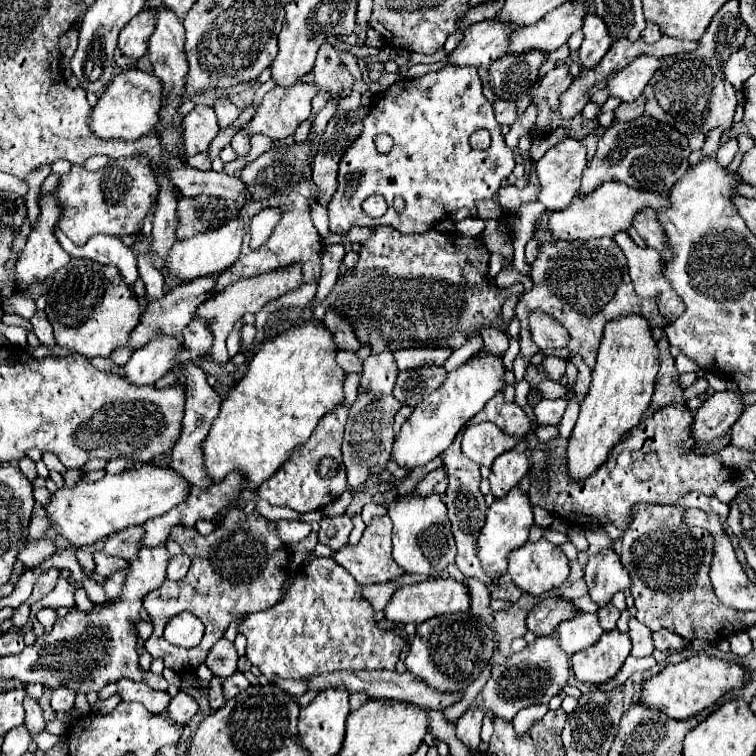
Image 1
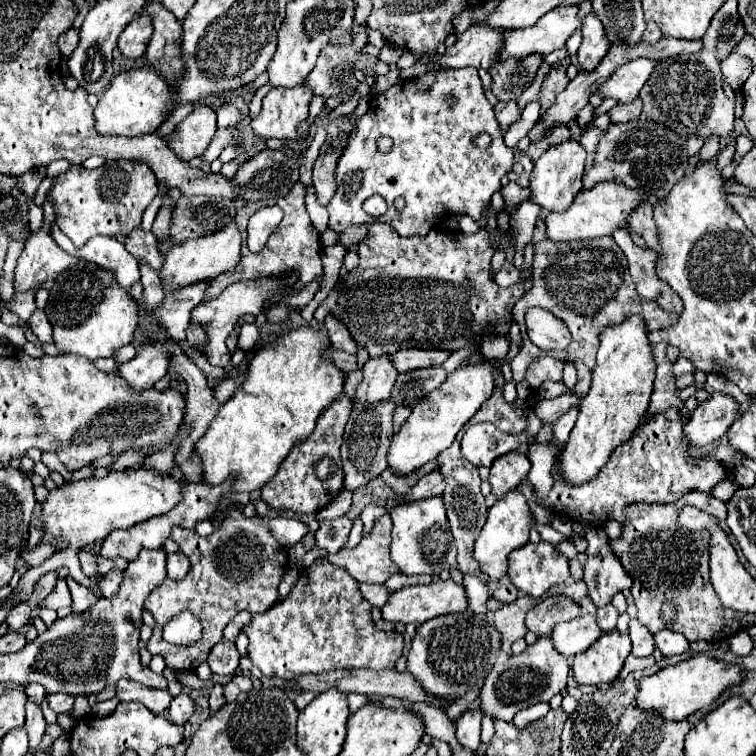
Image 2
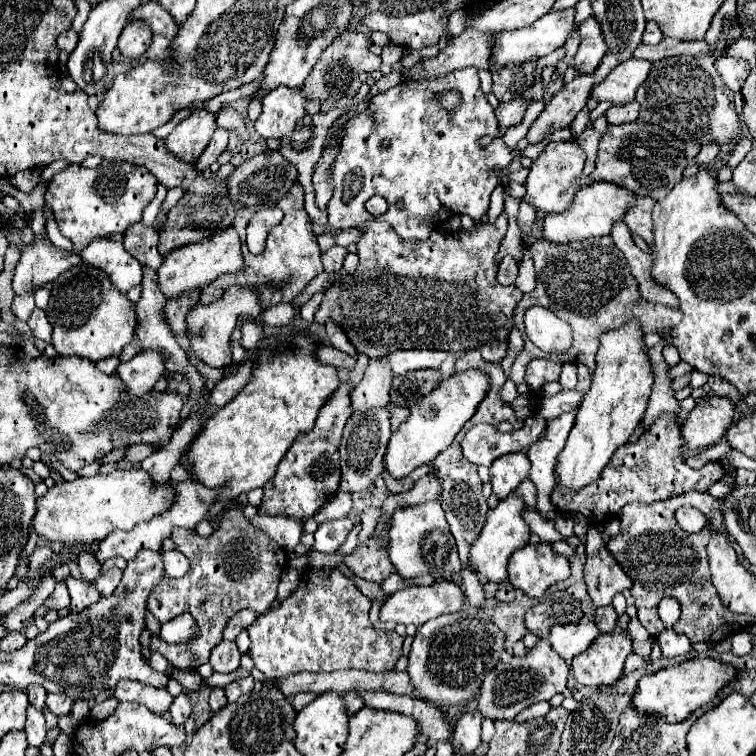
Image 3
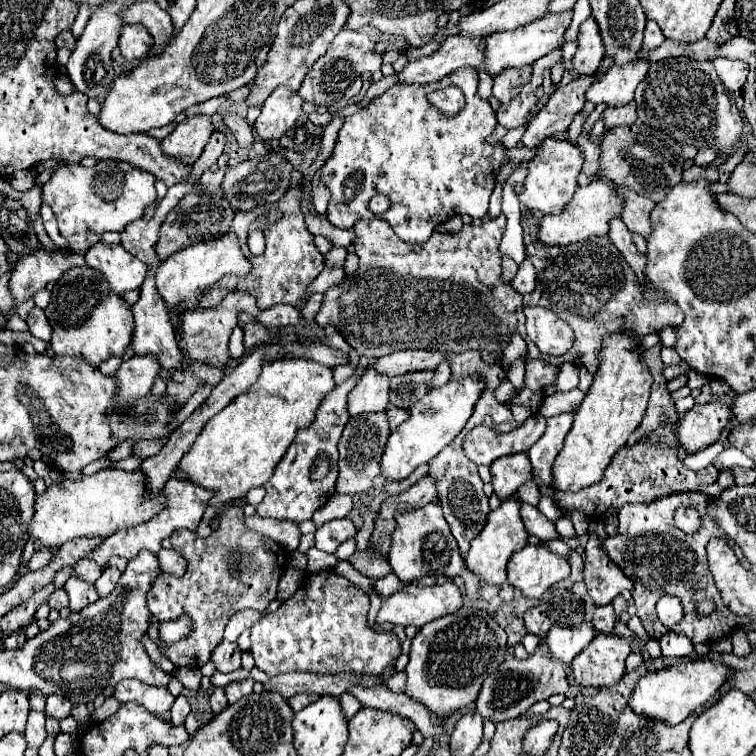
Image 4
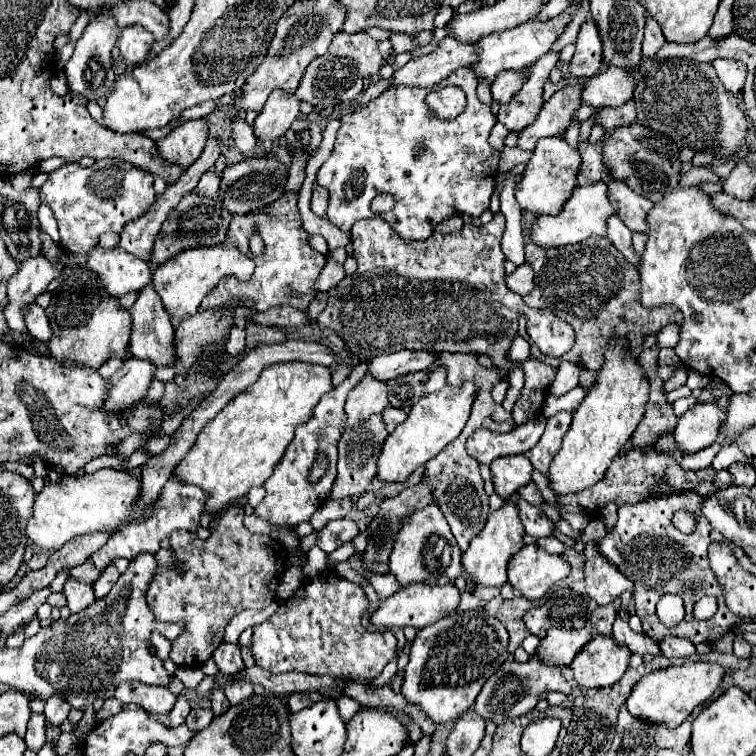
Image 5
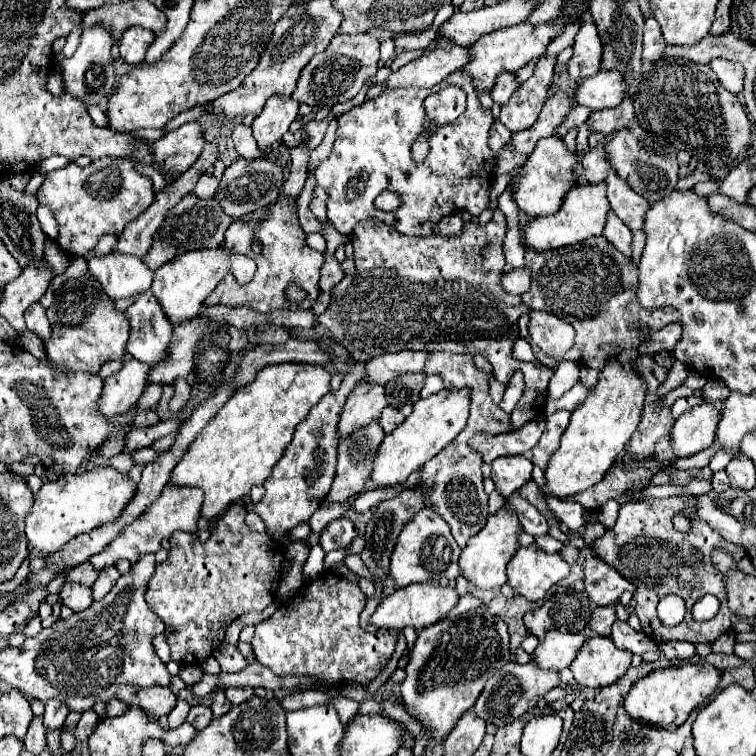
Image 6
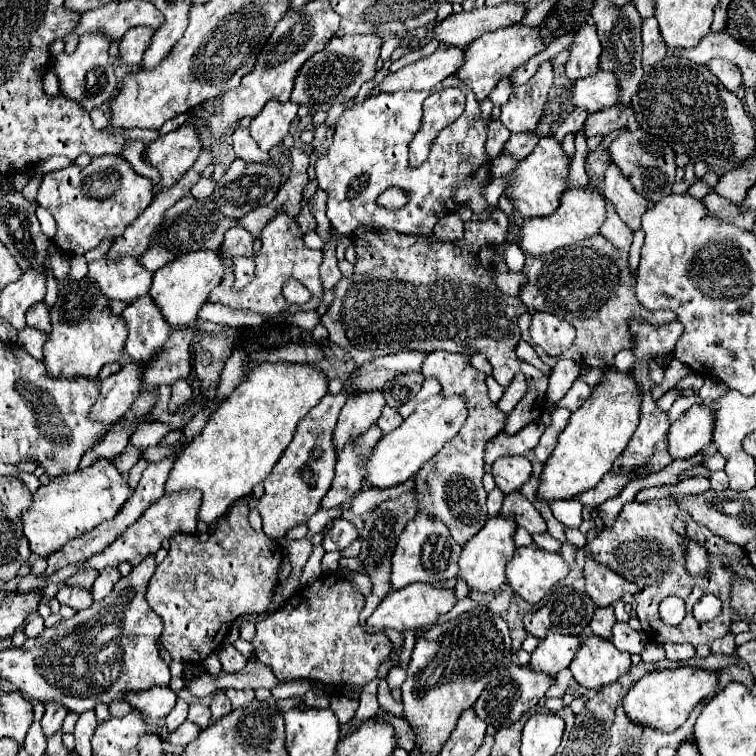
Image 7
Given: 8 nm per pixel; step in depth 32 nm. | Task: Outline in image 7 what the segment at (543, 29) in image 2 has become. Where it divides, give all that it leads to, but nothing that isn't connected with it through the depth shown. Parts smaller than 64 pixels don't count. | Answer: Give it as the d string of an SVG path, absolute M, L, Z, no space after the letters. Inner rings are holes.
M520 24L500 28L496 32L488 32L466 46L466 60L460 66L458 76L462 80L470 82L472 92L476 94L478 102L482 102L492 92L492 88L498 84L500 78L510 76L512 70L516 70L518 66L528 62L532 56L536 56L544 50L544 46L546 46L544 36L548 36L548 32L540 32L538 26L530 28L530 26L520 26Z

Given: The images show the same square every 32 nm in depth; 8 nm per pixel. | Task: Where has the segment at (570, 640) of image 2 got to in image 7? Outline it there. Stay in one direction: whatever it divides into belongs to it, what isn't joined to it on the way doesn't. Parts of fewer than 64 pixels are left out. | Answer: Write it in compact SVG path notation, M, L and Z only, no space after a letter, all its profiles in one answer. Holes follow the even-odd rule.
M548 632L548 636L540 640L538 648L532 652L530 666L546 674L556 674L562 668L570 666L580 644L582 644L582 636Z

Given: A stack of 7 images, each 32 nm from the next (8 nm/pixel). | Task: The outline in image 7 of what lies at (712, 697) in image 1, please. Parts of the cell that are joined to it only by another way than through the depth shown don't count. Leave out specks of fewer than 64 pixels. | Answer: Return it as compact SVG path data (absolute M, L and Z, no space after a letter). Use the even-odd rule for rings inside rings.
M674 668L674 670L654 670L640 678L626 694L624 698L624 710L626 716L642 726L658 728L664 732L674 732L678 726L682 726L688 718L688 714L694 710L696 704L706 700L718 684L718 672L716 670L702 670L702 668Z

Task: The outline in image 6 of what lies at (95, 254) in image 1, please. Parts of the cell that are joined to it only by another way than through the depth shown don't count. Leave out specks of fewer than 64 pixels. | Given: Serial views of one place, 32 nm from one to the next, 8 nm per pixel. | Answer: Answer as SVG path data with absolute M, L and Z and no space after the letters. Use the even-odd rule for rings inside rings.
M120 252L90 258L88 270L100 280L104 292L114 300L142 294L150 288L154 276L154 272L140 258Z

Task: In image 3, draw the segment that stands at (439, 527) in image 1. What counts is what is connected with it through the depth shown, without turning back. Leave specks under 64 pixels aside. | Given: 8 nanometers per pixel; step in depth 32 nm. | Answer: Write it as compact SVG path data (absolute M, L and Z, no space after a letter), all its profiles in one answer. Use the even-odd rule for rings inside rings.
M430 500L424 504L416 504L412 508L402 508L392 514L392 530L390 530L390 560L396 572L404 578L414 578L422 574L430 574L434 578L450 576L452 572L462 572L458 550L454 538L450 536L448 522L444 518L444 510L440 500Z

